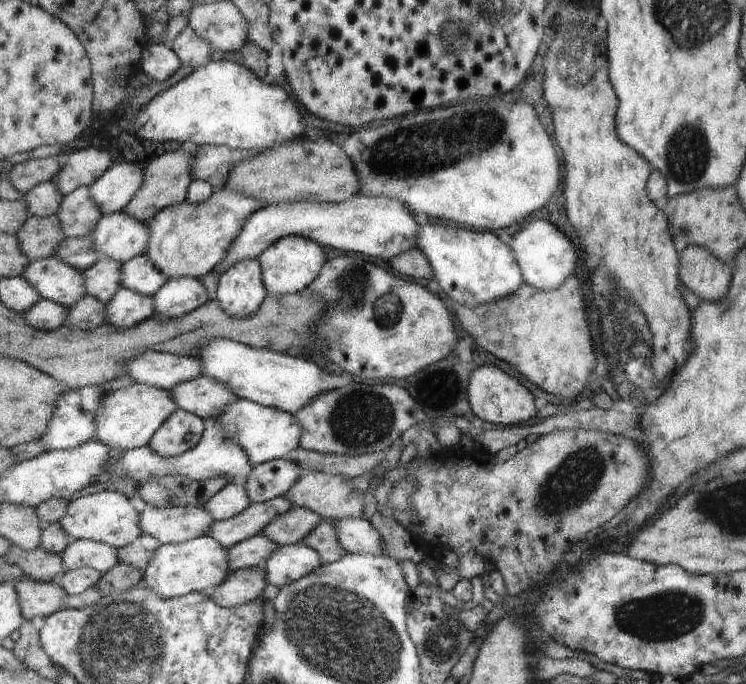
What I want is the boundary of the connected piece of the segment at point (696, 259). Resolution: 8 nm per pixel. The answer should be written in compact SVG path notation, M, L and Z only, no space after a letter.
M686 246L680 258L680 278L700 300L722 302L730 288L730 266L700 246Z

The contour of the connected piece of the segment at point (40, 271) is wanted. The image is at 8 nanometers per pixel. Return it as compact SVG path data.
M57 256L32 261L24 277L36 286L36 290L40 290L42 298L64 306L76 306L88 296L88 276L84 270L70 266Z

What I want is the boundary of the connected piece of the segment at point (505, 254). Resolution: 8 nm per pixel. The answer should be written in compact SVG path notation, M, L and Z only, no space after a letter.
M426 222L420 224L418 248L422 254L426 254L438 286L452 300L464 302L466 306L478 306L492 300L496 302L496 298L508 296L512 292L516 294L516 288L522 286L523 271L516 262L516 254L490 232Z

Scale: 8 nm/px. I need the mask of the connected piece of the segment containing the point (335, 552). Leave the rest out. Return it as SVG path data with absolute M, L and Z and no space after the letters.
M324 518L322 524L316 526L306 538L303 544L314 548L320 556L323 564L340 560L345 554L343 546L338 542L336 534L336 519Z

